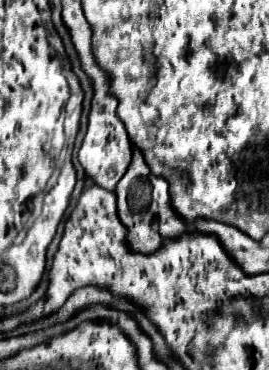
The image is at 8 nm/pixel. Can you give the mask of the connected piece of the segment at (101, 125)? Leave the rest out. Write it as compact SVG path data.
M95 60L91 62L95 72L91 74L91 84L93 84L93 98L91 98L91 112L89 112L89 122L87 122L87 134L83 138L83 144L79 148L79 162L85 168L85 174L93 178L93 182L105 190L115 190L117 182L123 178L131 164L131 142L127 138L127 130L123 122L117 118L117 100L109 96L107 84L103 70L95 66Z

